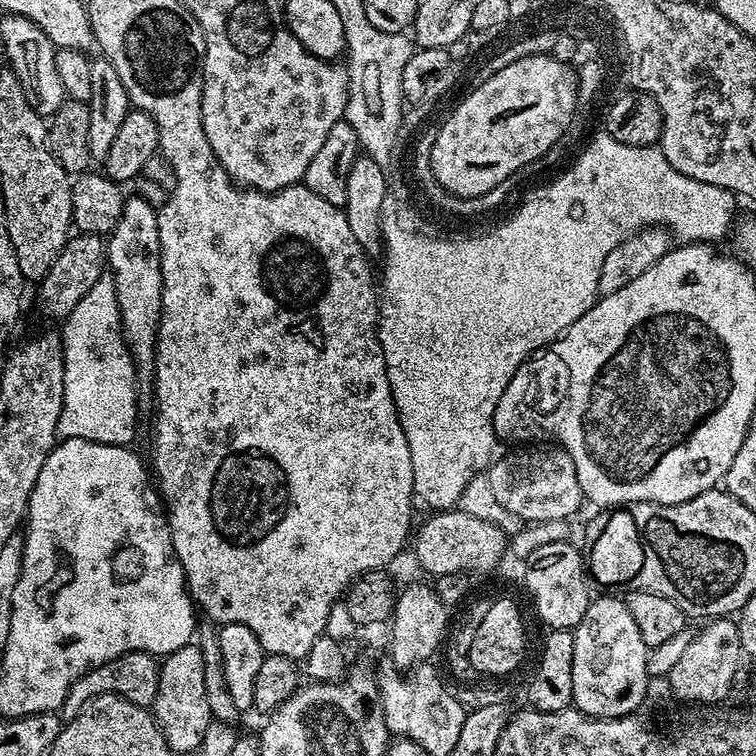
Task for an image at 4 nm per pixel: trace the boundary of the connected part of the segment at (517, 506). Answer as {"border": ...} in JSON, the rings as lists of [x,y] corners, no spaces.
{"border":[[[536,446],[532,453],[520,452],[517,456],[504,456],[493,459],[486,469],[488,476],[488,492],[492,500],[500,508],[505,508],[512,516],[520,520],[533,520],[536,524],[544,524],[547,520],[564,520],[579,510],[585,503],[582,486],[578,486],[578,476],[574,470],[574,462],[559,446]]]}

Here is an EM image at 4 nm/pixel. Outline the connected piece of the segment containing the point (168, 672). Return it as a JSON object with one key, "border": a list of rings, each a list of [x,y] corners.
{"border":[[[193,642],[174,650],[169,656],[159,661],[160,677],[158,678],[158,694],[151,706],[151,713],[156,719],[156,725],[162,730],[166,742],[181,754],[195,753],[202,742],[202,734],[206,734],[206,726],[210,726],[210,702],[206,702],[206,670],[202,662],[202,650],[199,643]]]}

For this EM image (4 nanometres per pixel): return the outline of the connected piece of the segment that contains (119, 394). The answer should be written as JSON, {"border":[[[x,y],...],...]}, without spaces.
{"border":[[[102,275],[90,291],[62,324],[64,342],[64,397],[62,414],[58,418],[58,433],[66,440],[89,440],[95,444],[131,445],[136,436],[136,412],[138,413],[138,385],[132,355],[120,330],[118,294],[114,290],[114,278]]]}

